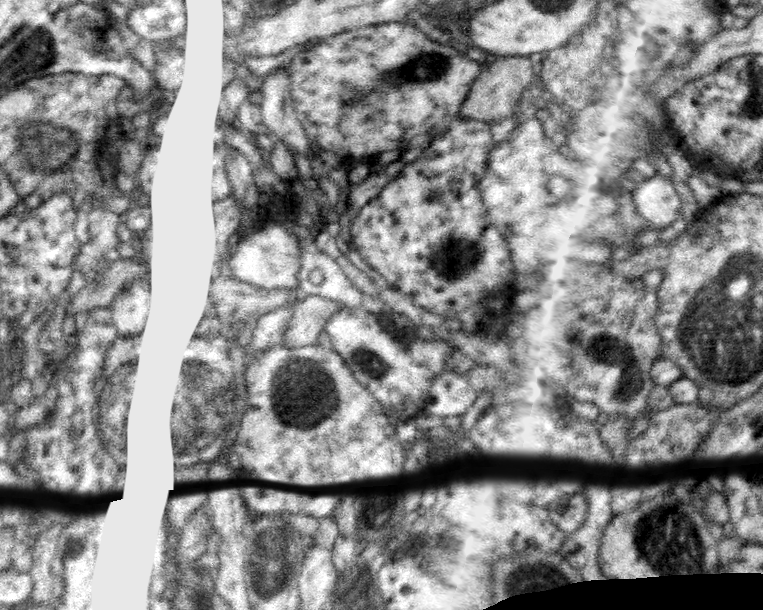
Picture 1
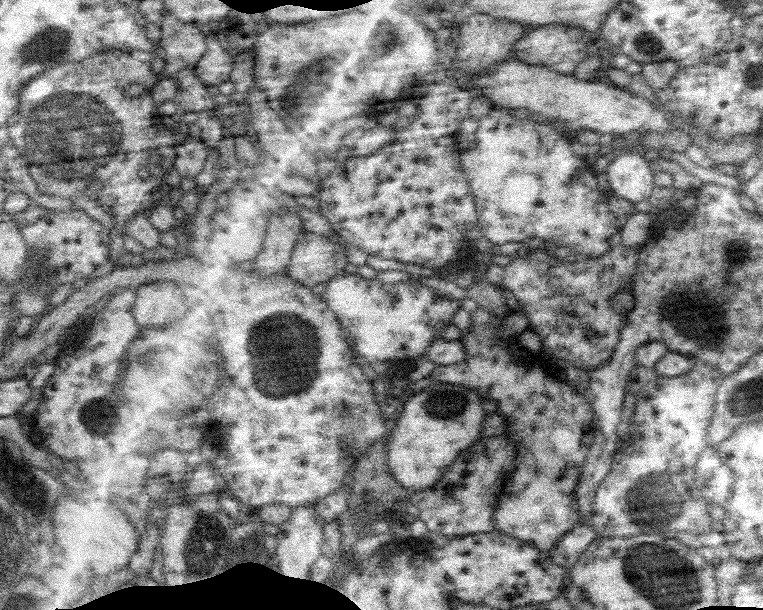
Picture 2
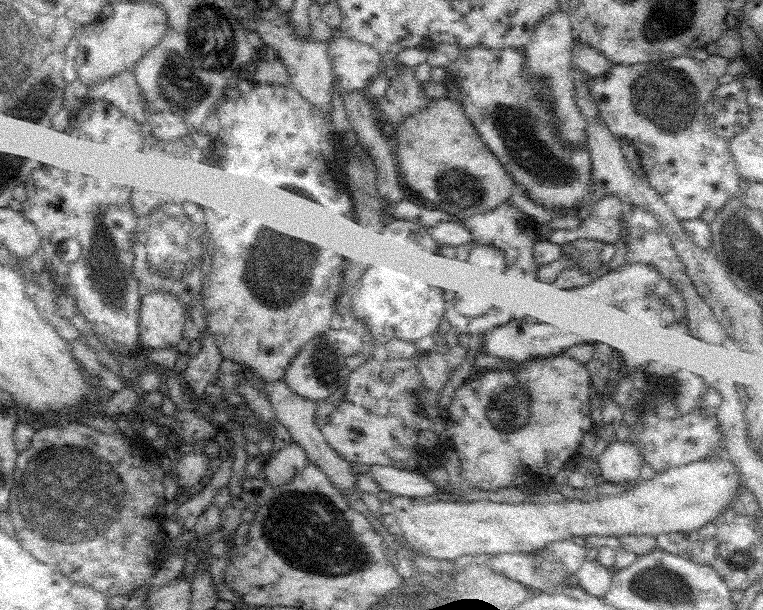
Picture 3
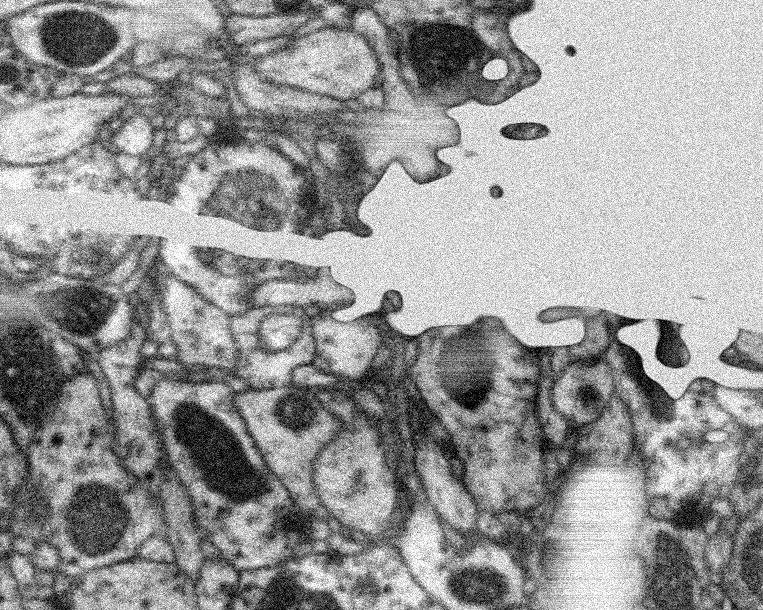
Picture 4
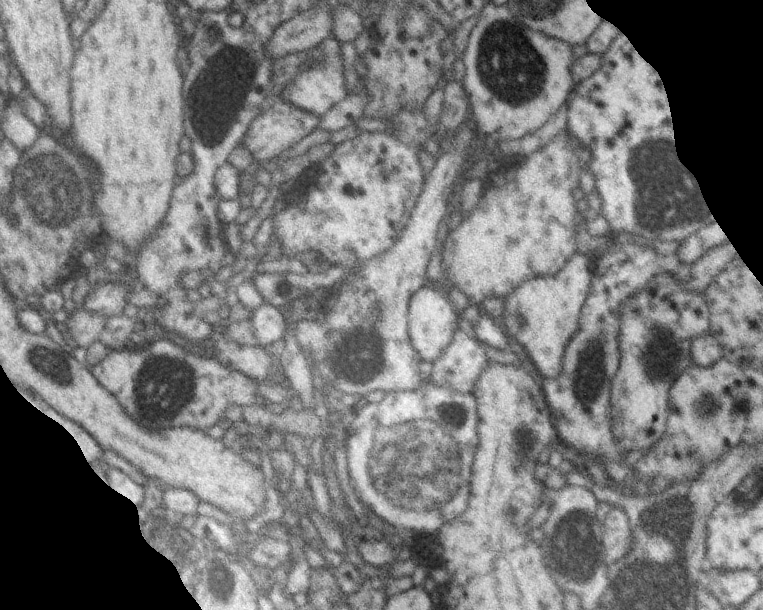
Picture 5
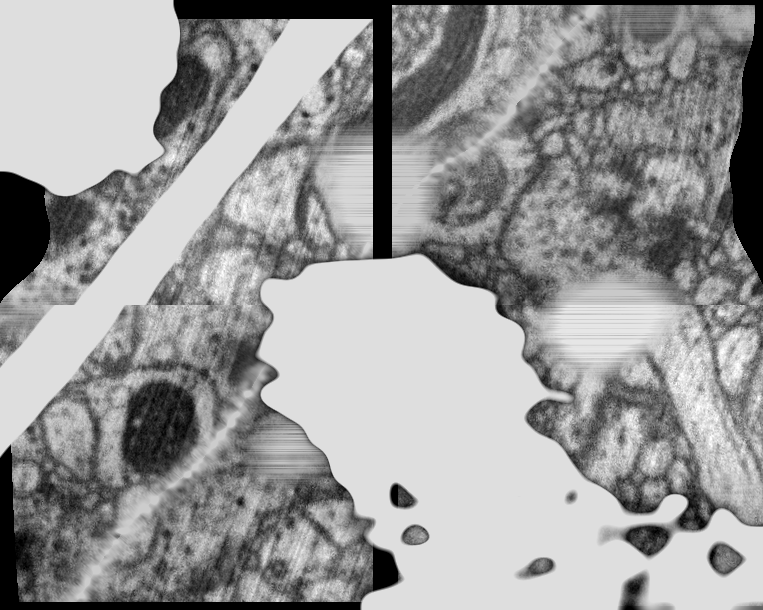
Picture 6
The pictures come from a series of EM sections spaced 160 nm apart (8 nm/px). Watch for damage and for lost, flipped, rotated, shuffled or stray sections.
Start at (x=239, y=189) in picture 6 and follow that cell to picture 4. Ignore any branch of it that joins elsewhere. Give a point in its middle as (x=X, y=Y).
(x=289, y=426)

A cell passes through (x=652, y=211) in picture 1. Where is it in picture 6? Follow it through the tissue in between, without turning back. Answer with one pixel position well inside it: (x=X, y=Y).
(x=597, y=73)

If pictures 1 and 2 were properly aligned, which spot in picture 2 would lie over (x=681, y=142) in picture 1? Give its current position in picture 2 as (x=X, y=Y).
(x=661, y=130)

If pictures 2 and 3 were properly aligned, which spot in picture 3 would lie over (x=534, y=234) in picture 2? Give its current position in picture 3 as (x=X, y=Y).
(x=523, y=387)

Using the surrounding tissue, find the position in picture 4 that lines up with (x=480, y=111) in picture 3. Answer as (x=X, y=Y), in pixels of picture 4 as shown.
(x=287, y=493)

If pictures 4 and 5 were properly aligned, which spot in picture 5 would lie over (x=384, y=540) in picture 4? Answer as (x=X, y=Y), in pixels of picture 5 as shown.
(x=545, y=161)

